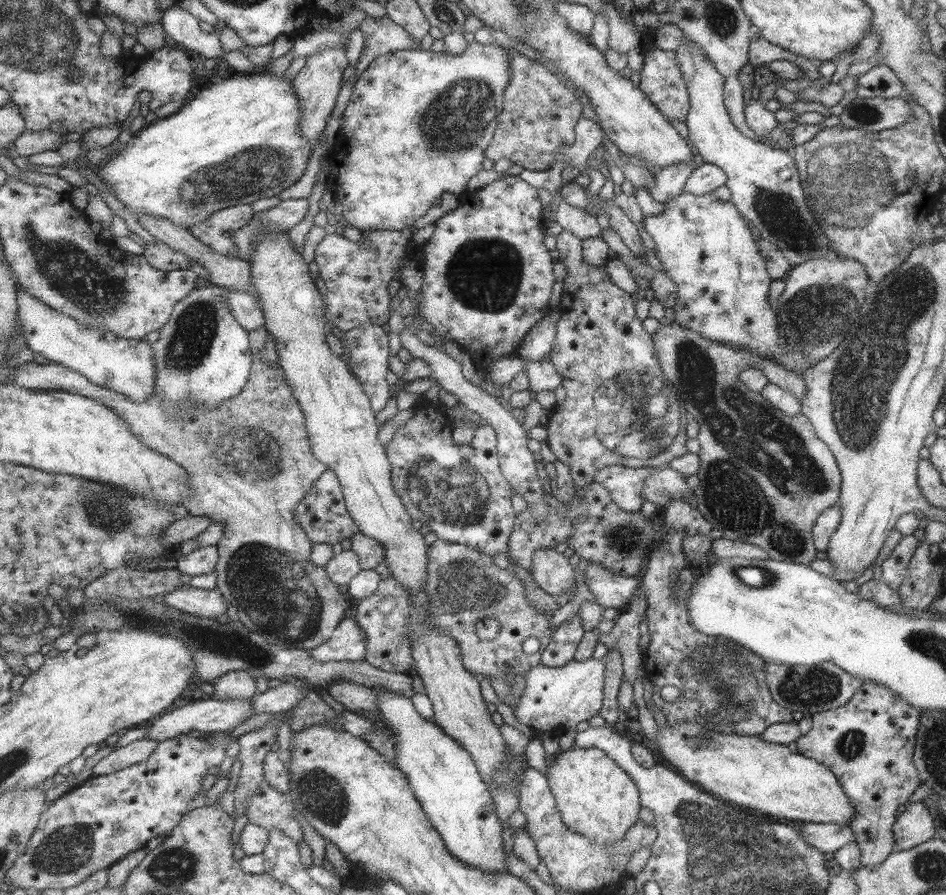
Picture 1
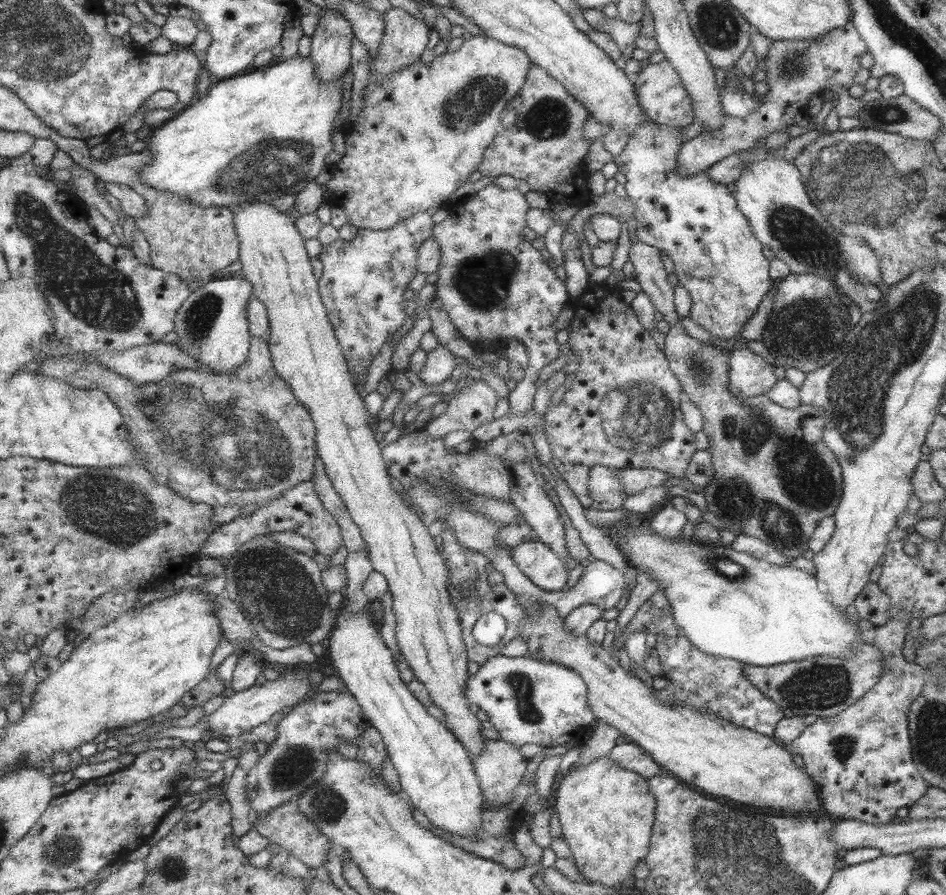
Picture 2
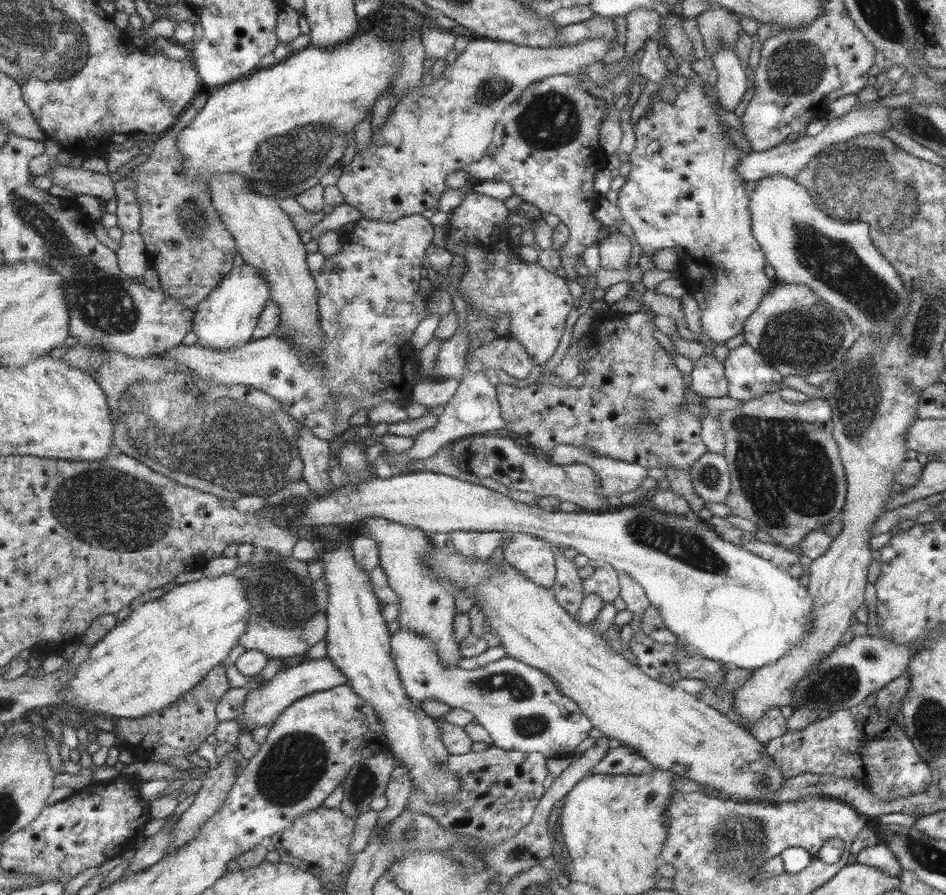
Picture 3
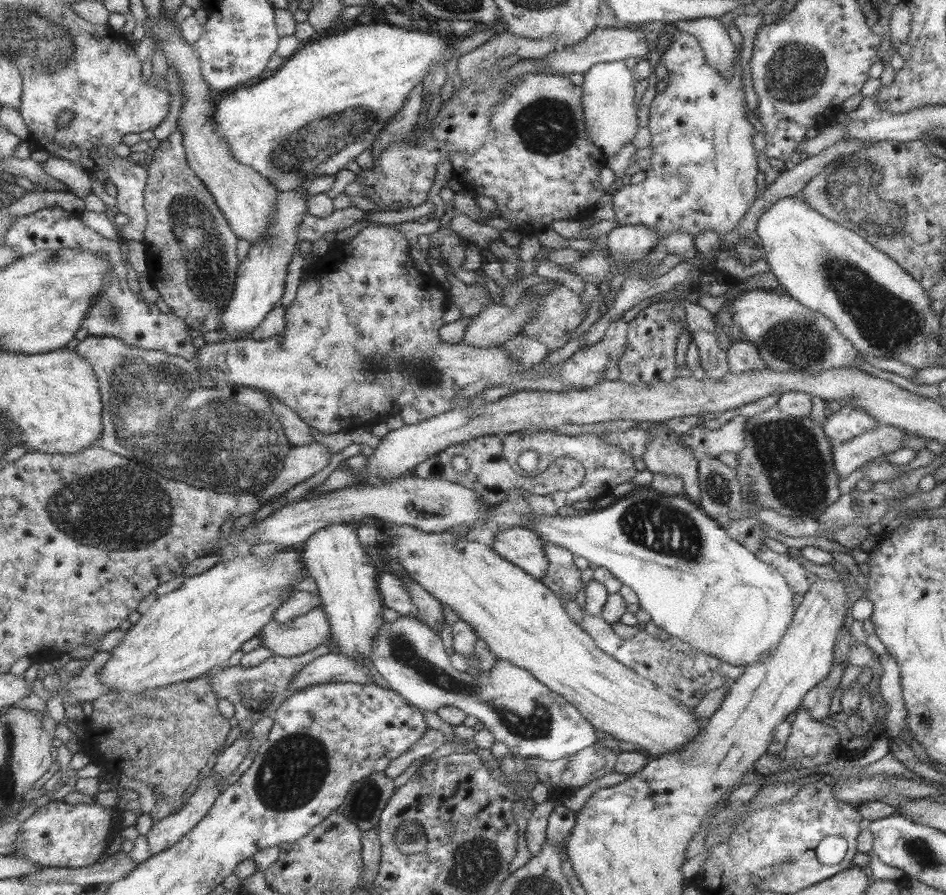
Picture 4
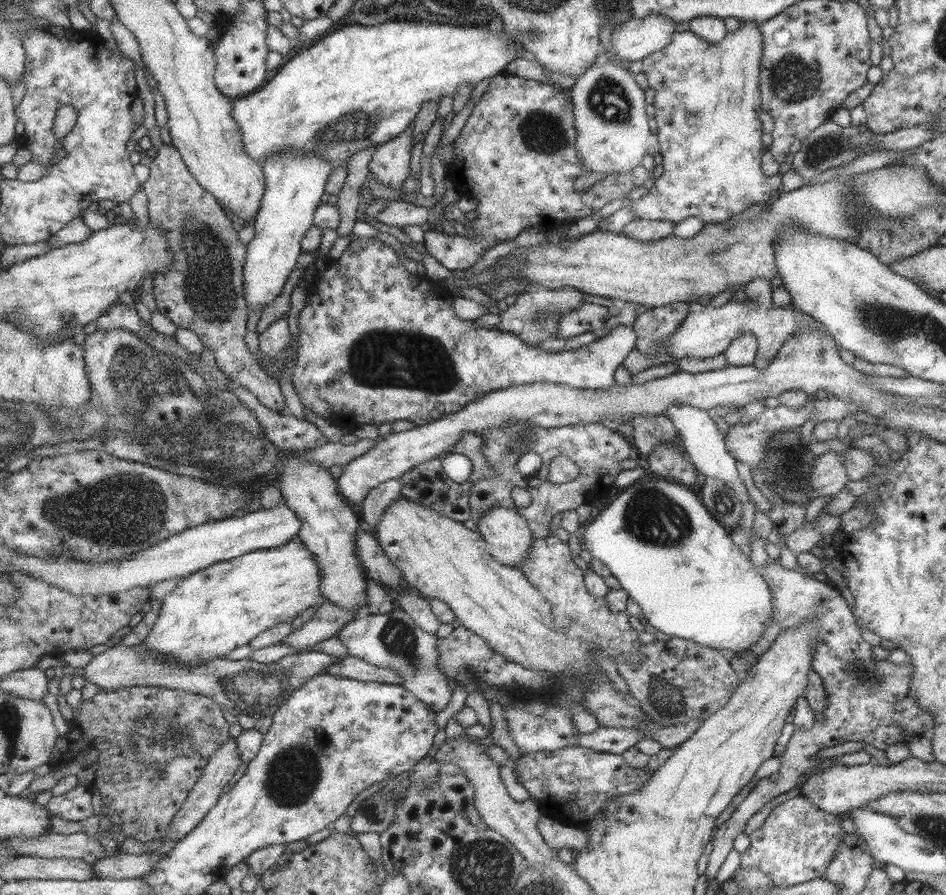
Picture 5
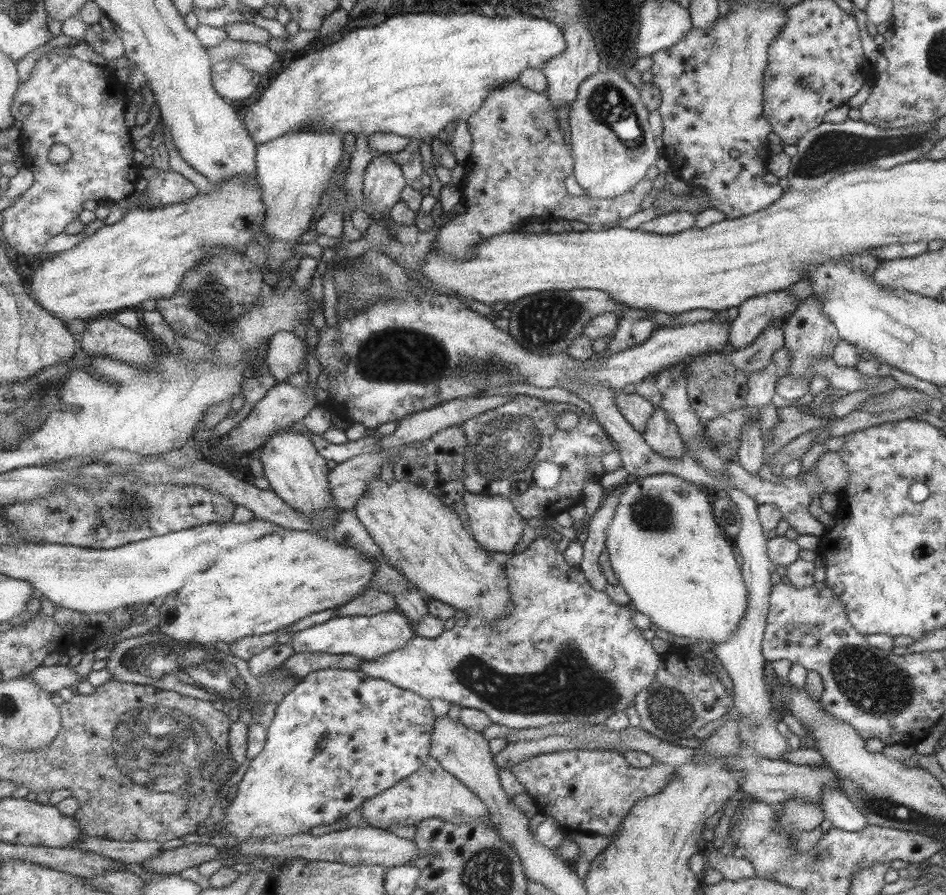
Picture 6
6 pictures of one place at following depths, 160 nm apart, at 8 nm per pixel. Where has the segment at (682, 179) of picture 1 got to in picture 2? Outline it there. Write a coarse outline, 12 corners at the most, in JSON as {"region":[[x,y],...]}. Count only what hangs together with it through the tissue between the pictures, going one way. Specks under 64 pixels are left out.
{"region":[[851,22],[771,41],[767,94],[682,143],[680,175],[770,140],[813,94],[849,89],[866,41]]}

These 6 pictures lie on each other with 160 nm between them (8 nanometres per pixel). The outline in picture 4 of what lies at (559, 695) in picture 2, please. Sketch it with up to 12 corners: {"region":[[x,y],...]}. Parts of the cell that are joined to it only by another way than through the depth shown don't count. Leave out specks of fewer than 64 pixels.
{"region":[[415,616],[381,623],[378,680],[420,711],[457,708],[517,757],[597,742],[574,705],[498,659],[453,669]]}

